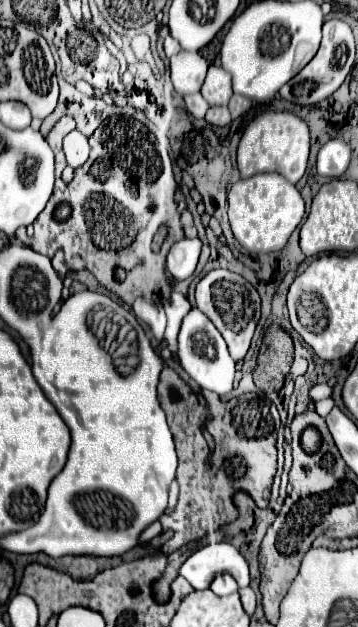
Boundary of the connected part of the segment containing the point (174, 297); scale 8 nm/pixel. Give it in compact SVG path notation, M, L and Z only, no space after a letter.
M171 292L171 298L165 306L165 314L167 314L167 330L165 330L165 340L169 344L169 350L175 352L175 338L177 338L177 332L179 332L179 326L181 326L181 320L183 316L191 310L191 304L185 296L181 296L179 292Z

